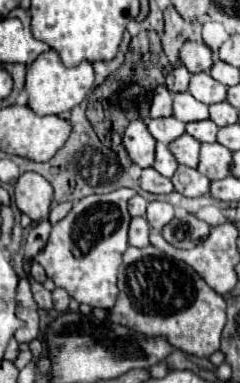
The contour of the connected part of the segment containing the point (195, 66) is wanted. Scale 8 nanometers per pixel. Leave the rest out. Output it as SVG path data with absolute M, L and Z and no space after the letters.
M187 41L181 49L181 63L191 71L191 73L201 73L209 71L213 67L213 53L205 43L193 43Z

